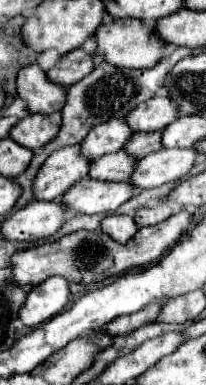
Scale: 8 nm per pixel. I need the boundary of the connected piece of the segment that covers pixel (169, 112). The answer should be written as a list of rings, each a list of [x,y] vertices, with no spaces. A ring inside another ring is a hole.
[[[157,95],[133,109],[127,115],[127,123],[135,131],[153,131],[153,129],[165,129],[169,123],[177,121],[181,113],[177,113],[177,107],[173,101],[169,101],[169,95]]]

